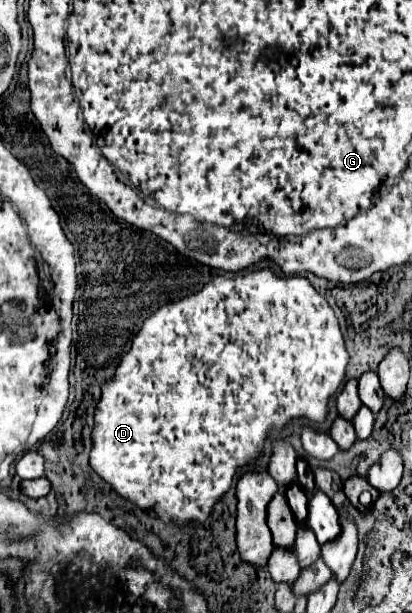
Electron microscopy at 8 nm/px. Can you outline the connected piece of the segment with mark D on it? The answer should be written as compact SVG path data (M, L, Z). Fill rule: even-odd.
M270 268L252 270L236 276L214 276L204 288L192 296L186 296L178 302L158 308L150 318L144 320L140 332L132 340L130 352L126 352L116 368L112 380L102 384L102 396L96 404L94 412L94 428L92 428L92 452L90 452L90 468L108 482L114 492L136 504L144 512L154 512L162 522L174 522L176 526L186 524L204 524L212 514L214 506L222 500L222 496L232 486L232 478L244 466L254 466L260 462L264 454L264 444L270 436L272 428L284 428L294 418L310 418L314 426L320 426L328 416L328 400L340 388L348 366L348 352L344 346L344 338L330 308L328 300L314 290L314 286L302 276L276 276ZM276 358L276 362L268 362Z

